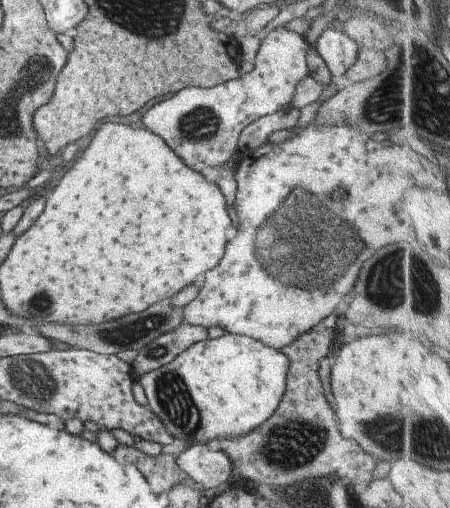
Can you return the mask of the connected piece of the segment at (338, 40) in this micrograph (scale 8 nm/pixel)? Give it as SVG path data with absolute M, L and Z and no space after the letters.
M334 28L324 29L315 46L334 78L348 72L348 68L356 62L360 47L344 31Z

